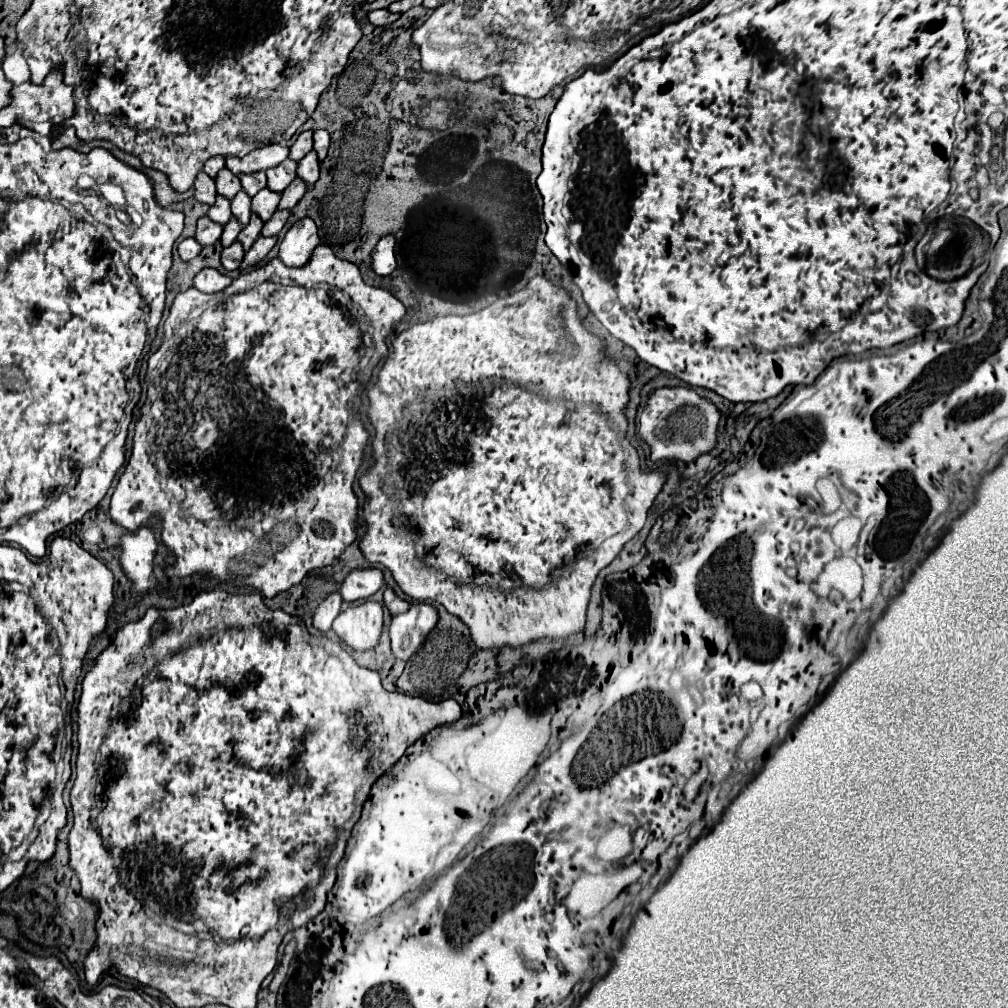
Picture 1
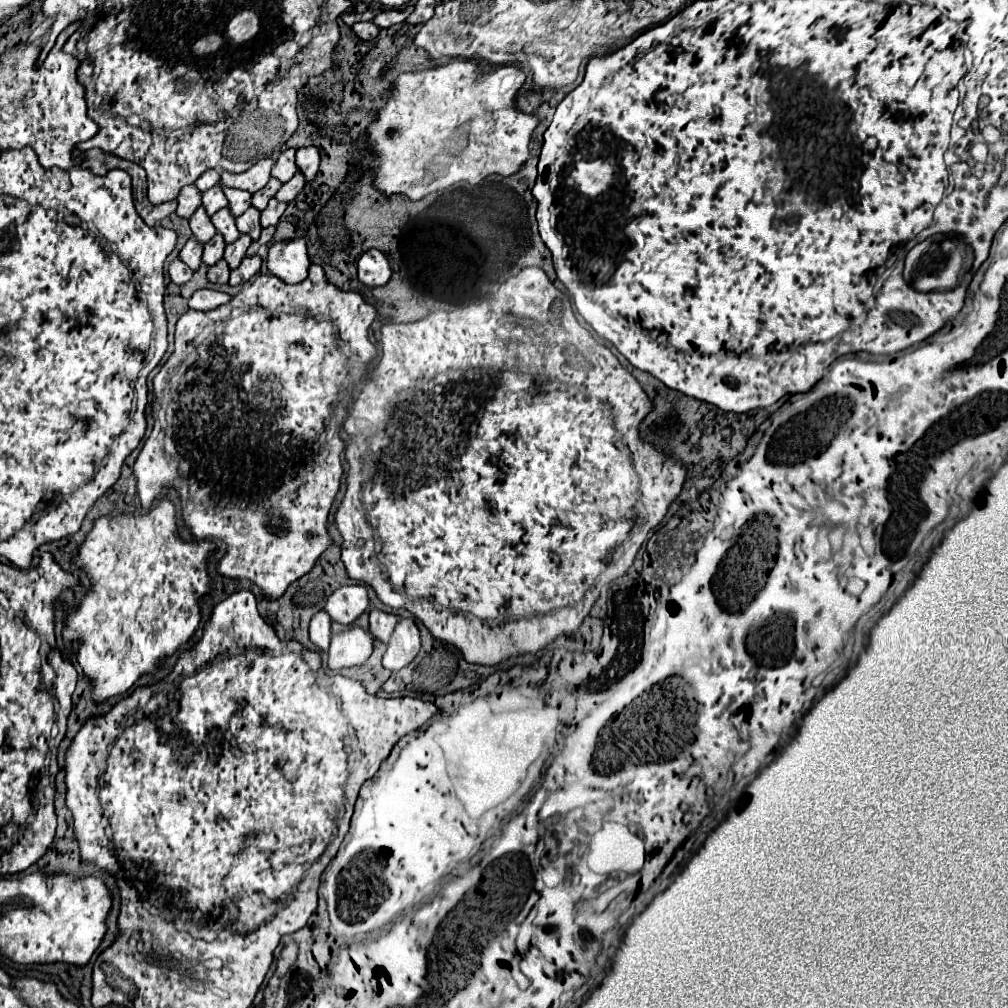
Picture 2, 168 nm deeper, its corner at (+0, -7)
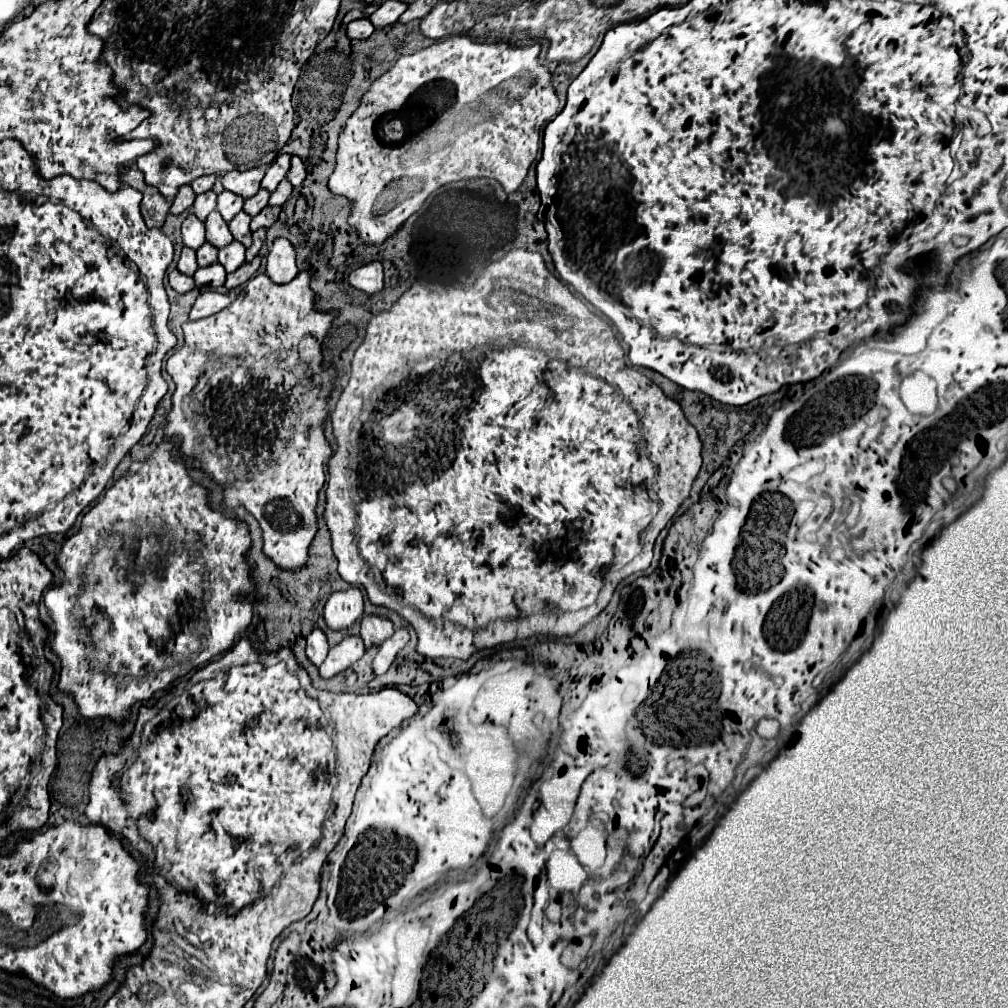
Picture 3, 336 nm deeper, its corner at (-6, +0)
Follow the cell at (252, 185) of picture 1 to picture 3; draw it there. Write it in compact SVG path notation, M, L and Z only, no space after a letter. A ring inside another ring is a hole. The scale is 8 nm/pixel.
M222 192L220 196L218 196L218 204L216 204L216 210L222 214L222 218L226 220L226 222L230 222L240 210L242 210L242 204L244 204L244 200L240 198L240 196L234 196L232 192Z

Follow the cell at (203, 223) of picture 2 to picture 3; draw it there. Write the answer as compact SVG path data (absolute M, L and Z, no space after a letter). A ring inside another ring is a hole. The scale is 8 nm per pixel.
M188 214L188 218L182 222L182 242L192 250L200 248L206 242L204 222L200 222L194 214Z

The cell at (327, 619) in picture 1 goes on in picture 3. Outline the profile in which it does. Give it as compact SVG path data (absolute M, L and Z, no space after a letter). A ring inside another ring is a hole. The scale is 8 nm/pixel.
M316 628L308 638L306 638L306 656L314 666L320 666L324 662L328 654L328 642L326 642L326 634Z

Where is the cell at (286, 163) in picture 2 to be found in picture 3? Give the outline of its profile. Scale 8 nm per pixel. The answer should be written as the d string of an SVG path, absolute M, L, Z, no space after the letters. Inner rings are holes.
M280 154L280 156L270 164L270 168L266 170L266 176L264 176L264 180L262 180L262 188L264 188L264 190L274 192L274 188L276 188L276 186L280 184L280 180L284 180L284 176L286 176L286 168L290 168L288 162L290 162L290 156L288 156L288 154Z

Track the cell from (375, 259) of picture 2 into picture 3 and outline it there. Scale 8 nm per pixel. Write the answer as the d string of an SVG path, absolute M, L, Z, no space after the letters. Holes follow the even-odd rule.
M368 262L368 264L352 270L348 276L348 286L366 294L366 296L380 292L384 286L382 264L380 262Z

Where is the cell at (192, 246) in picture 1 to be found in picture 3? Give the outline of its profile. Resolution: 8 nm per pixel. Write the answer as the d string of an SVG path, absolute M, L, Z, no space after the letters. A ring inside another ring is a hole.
M172 270L170 276L168 276L168 284L172 290L176 290L178 294L186 294L194 288L194 282L192 282L192 276L178 276L178 270Z

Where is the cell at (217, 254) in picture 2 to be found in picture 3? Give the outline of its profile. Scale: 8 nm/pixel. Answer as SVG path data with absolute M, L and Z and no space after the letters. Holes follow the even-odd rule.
M202 244L196 250L196 262L198 266L210 266L218 260L218 248L214 248L212 244Z

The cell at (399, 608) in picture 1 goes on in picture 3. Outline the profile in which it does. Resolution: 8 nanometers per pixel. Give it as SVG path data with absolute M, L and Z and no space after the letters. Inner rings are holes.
M364 616L362 618L360 638L364 640L366 650L372 648L372 646L380 646L392 634L394 634L394 626L392 626L390 620L386 620L382 616Z

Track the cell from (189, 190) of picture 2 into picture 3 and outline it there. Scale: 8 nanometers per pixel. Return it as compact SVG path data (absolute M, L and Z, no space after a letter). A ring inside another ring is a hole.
M180 186L176 198L170 204L170 214L180 214L180 212L188 210L192 206L194 198L196 198L196 194L194 194L194 190L190 186Z

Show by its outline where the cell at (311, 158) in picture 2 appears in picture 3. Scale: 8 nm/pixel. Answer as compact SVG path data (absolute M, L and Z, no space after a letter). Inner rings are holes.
M292 156L292 158L290 158L290 170L288 170L288 174L286 174L286 180L288 180L294 188L298 188L298 186L304 182L304 178L306 178L306 168L304 168L302 160L300 160L298 156Z

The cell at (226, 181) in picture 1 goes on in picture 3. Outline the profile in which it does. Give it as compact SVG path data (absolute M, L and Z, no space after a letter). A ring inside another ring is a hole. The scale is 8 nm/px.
M210 190L206 194L198 194L190 212L198 218L198 220L206 220L206 216L214 210L214 204L216 204L216 194Z

